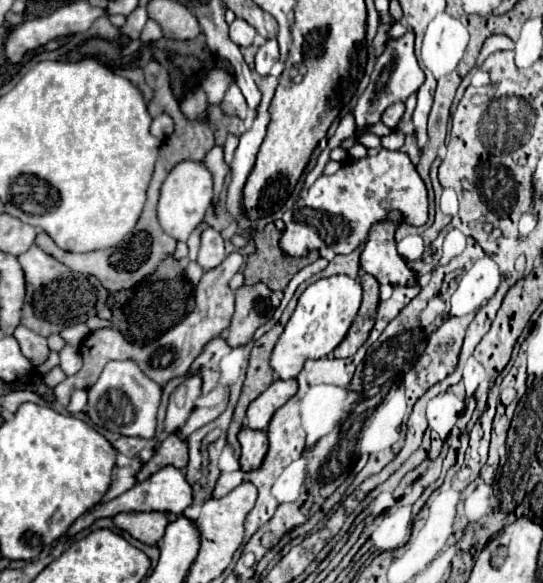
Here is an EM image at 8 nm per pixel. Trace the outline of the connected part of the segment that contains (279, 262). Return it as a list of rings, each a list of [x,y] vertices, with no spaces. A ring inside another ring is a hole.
[[[268,224],[252,232],[256,254],[248,258],[248,266],[244,270],[244,284],[262,282],[274,292],[284,290],[296,272],[320,258],[316,250],[304,258],[288,258],[278,250],[278,238],[280,230],[276,230],[274,224]]]

